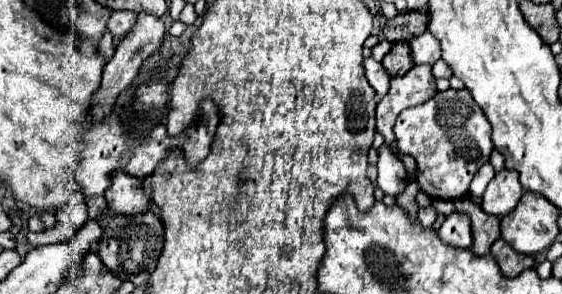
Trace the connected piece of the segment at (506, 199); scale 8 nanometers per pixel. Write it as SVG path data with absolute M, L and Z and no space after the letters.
M501 169L487 185L481 207L485 209L485 213L505 217L507 213L511 213L515 209L521 195L523 195L523 187L519 183L517 171Z

